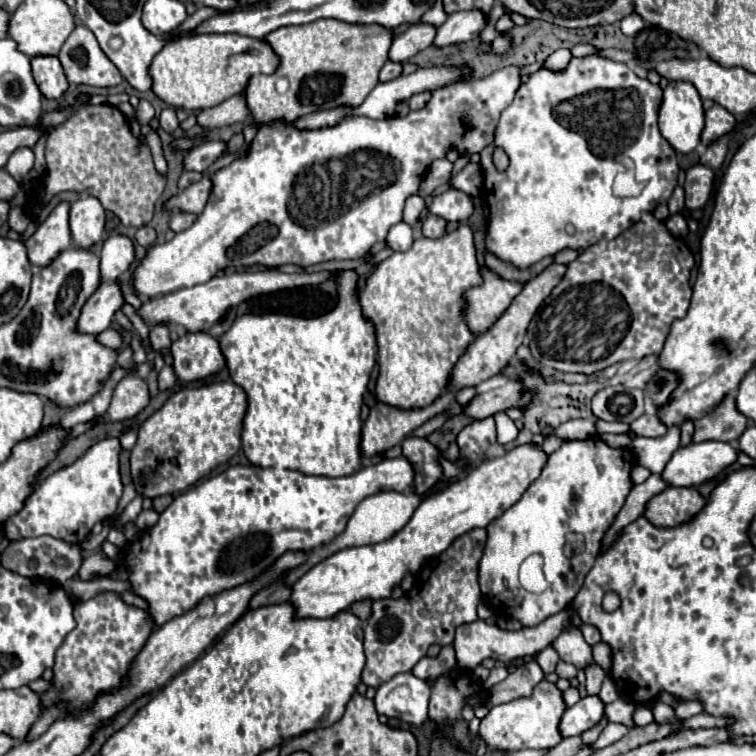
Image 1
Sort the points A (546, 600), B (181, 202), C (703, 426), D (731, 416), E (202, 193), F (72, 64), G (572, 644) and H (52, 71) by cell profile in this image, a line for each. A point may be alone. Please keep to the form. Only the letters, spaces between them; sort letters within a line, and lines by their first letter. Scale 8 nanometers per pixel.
A
B E
C D
F
G
H

